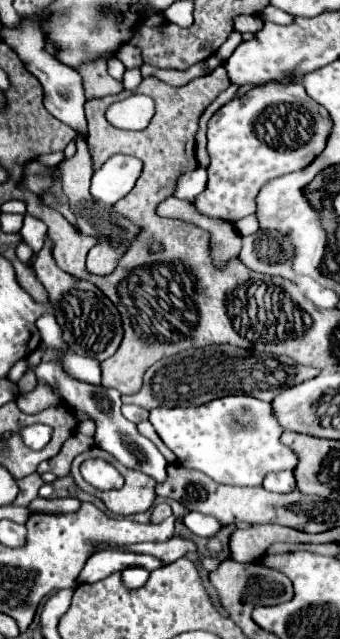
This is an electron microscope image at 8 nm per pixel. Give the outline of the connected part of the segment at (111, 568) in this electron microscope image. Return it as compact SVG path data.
M99 549L87 559L79 575L79 581L97 583L125 567L143 567L147 571L153 571L161 567L161 561L151 555L133 555L129 551L119 551L119 549Z

